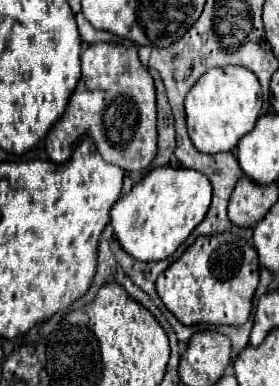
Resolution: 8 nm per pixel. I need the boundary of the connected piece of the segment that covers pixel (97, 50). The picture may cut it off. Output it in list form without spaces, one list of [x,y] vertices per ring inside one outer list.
[[[97,42],[89,44],[81,54],[81,80],[71,94],[65,114],[51,126],[45,148],[53,162],[61,164],[73,154],[81,138],[91,136],[103,156],[103,160],[117,164],[123,170],[145,170],[157,154],[157,110],[155,110],[155,86],[147,68],[137,58],[137,46]]]

